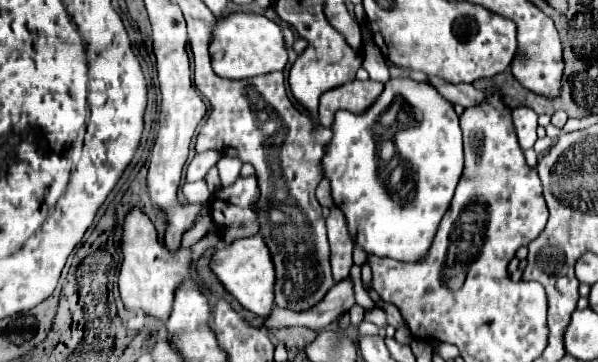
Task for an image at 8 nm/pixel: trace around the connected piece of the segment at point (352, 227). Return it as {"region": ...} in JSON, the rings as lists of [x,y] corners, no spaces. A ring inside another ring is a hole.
{"region":[[[389,79],[379,101],[375,101],[363,117],[355,117],[347,111],[337,113],[333,133],[329,153],[323,157],[323,171],[325,177],[331,179],[333,201],[345,215],[353,245],[377,257],[391,257],[399,261],[425,259],[439,221],[451,203],[457,181],[463,173],[461,127],[453,105],[441,99],[439,93],[425,83],[417,83],[413,79]],[[395,103],[401,103],[403,111],[413,111],[415,119],[415,125],[403,127],[393,139],[401,159],[413,163],[419,177],[417,197],[413,197],[411,203],[393,197],[377,175],[377,139],[373,131],[379,117]]]}

